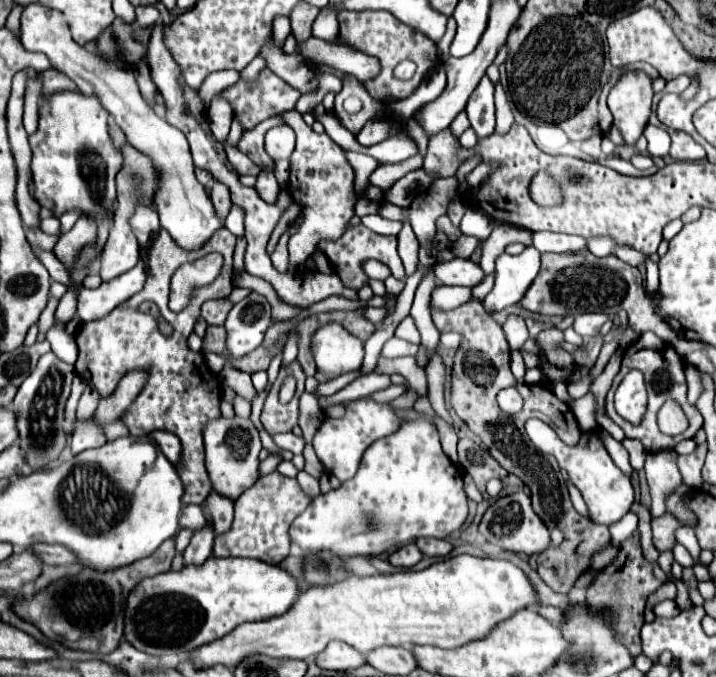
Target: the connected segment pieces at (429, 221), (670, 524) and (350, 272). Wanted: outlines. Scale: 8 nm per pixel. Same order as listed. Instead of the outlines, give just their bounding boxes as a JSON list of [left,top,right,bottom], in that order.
[[380,179,458,243],[652,513,681,553],[317,223,404,289]]

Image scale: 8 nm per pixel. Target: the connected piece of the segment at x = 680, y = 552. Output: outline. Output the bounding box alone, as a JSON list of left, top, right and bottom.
[674,545,694,567]

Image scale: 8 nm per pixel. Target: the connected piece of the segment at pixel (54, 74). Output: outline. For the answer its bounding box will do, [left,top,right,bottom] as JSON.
[42,69,76,93]

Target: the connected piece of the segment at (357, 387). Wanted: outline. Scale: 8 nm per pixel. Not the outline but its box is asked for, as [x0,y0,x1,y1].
[318,373,392,411]

